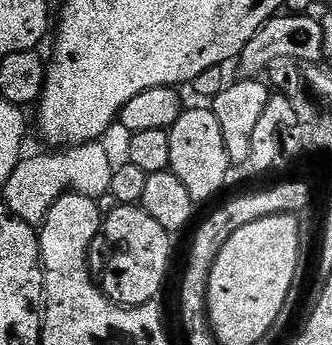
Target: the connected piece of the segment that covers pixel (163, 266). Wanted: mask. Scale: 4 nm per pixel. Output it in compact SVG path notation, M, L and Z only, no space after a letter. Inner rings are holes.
M120 204L108 209L103 220L103 236L113 243L113 257L105 272L103 291L110 300L126 308L138 308L158 299L161 287L169 276L169 259L173 256L171 233L163 230L151 214L137 204Z

